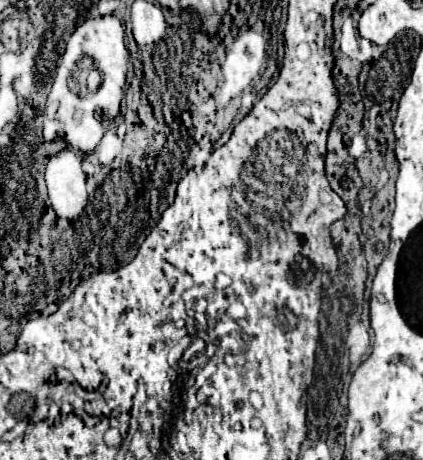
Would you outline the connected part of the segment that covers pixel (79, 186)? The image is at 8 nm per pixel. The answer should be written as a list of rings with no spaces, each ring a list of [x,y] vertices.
[[[70,147],[52,155],[46,163],[46,185],[52,209],[58,217],[72,219],[82,213],[88,203],[86,175],[80,157]]]

